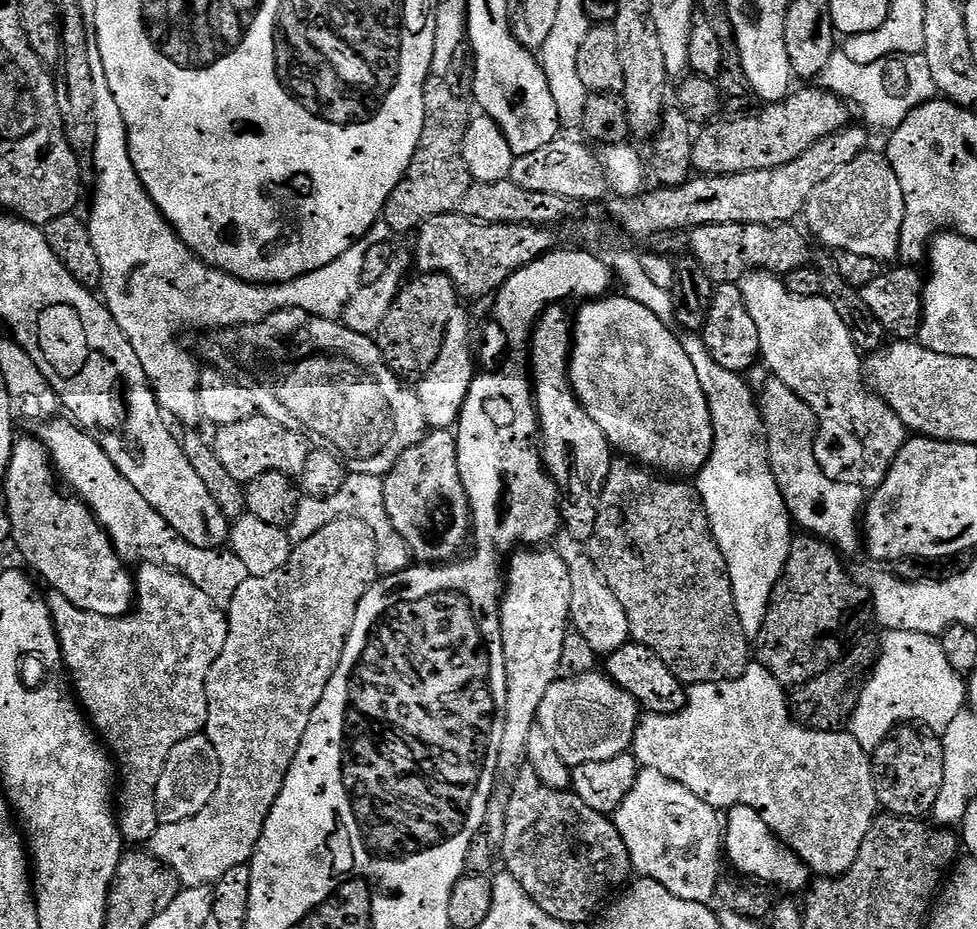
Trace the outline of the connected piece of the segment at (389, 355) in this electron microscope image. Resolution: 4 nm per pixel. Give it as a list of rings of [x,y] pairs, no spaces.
[[[441,272],[414,276],[401,287],[394,306],[390,306],[386,319],[382,326],[378,326],[374,337],[390,370],[405,382],[419,381],[434,366],[441,353],[450,314],[458,306],[458,289],[448,276]]]

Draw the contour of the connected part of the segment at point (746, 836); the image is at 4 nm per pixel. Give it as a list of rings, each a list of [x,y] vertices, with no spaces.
[[[734,806],[727,809],[726,819],[722,824],[722,848],[726,853],[726,860],[733,864],[735,871],[742,876],[751,876],[769,886],[777,884],[785,888],[785,893],[803,893],[810,884],[810,869],[802,863],[790,849],[778,839],[762,822],[762,814],[750,806]]]

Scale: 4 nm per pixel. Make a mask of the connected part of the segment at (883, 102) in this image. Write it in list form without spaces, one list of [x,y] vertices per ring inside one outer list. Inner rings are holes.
[[[838,50],[820,71],[818,84],[819,87],[839,96],[855,111],[857,108],[864,115],[863,123],[873,129],[874,127],[885,130],[897,128],[910,112],[937,95],[934,74],[930,74],[930,66],[923,54],[887,56],[878,62],[859,64],[850,62],[850,58],[846,58],[846,54]]]

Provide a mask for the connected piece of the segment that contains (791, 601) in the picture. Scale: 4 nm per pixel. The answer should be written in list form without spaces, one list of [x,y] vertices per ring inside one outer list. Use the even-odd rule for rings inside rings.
[[[800,534],[793,539],[784,573],[780,575],[780,580],[772,591],[762,630],[754,640],[755,659],[763,668],[770,670],[770,674],[774,674],[779,684],[785,686],[804,684],[810,678],[830,670],[830,666],[841,663],[846,651],[844,631],[847,630],[848,623],[855,618],[856,611],[863,604],[865,607],[870,600],[867,587],[860,585],[859,588],[848,577],[843,562],[845,563],[841,553],[819,536]]]

